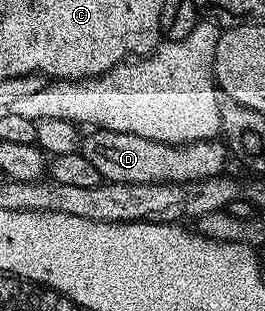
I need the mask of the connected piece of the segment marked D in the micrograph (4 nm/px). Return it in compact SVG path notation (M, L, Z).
M93 128L80 138L79 152L98 170L98 175L108 183L182 183L218 177L225 172L224 164L230 161L225 142L220 139L201 141L177 147L163 145L154 139L142 139L142 135L130 135L126 131Z

